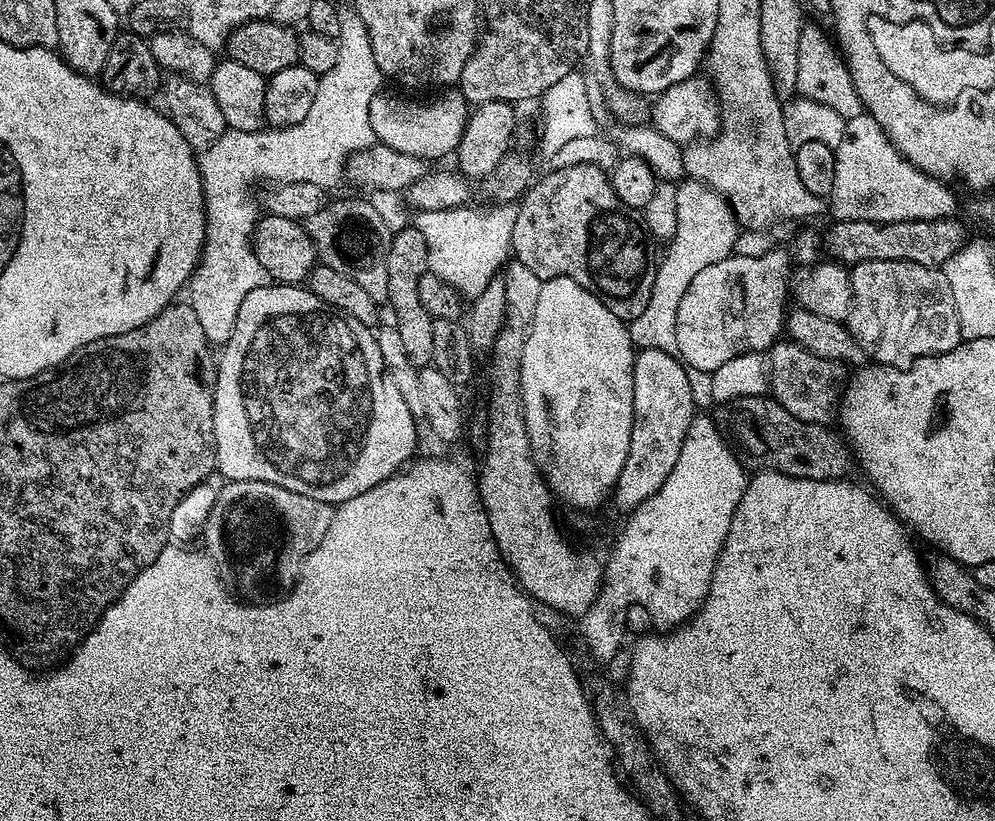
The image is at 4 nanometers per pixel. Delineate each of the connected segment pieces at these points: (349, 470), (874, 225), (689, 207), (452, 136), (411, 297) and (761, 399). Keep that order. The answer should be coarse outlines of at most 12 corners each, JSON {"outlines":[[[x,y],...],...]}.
{"outlines":[[[307,287],[242,298],[225,481],[330,505],[417,455],[376,332]],[[956,218],[837,220],[826,252],[845,266],[940,268],[966,243]],[[679,185],[676,233],[650,302],[628,324],[636,346],[667,349],[679,302],[706,266],[733,255],[731,206]],[[379,92],[376,140],[423,160],[455,153],[469,115],[458,92],[418,102]],[[407,226],[386,254],[387,307],[415,368],[434,358],[434,320],[418,298],[423,234]],[[771,395],[735,401],[728,424],[745,457],[801,480],[854,468],[831,427]]]}

